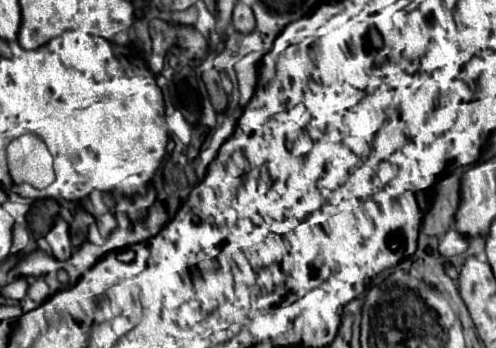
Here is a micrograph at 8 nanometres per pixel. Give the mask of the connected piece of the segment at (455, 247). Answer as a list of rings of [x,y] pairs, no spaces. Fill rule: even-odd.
[[[451,228],[439,242],[439,254],[445,258],[451,258],[457,254],[463,254],[467,246],[469,246],[469,240],[463,234],[459,234],[455,228]]]

